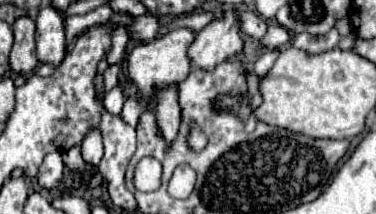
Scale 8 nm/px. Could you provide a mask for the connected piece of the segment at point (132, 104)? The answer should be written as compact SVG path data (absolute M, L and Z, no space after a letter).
M133 95L133 97L129 97L129 99L125 101L123 111L121 111L121 119L123 119L127 125L135 127L135 125L137 125L137 121L139 121L139 115L143 113L143 109L145 109L145 107L147 107L147 103L139 101L139 99Z

